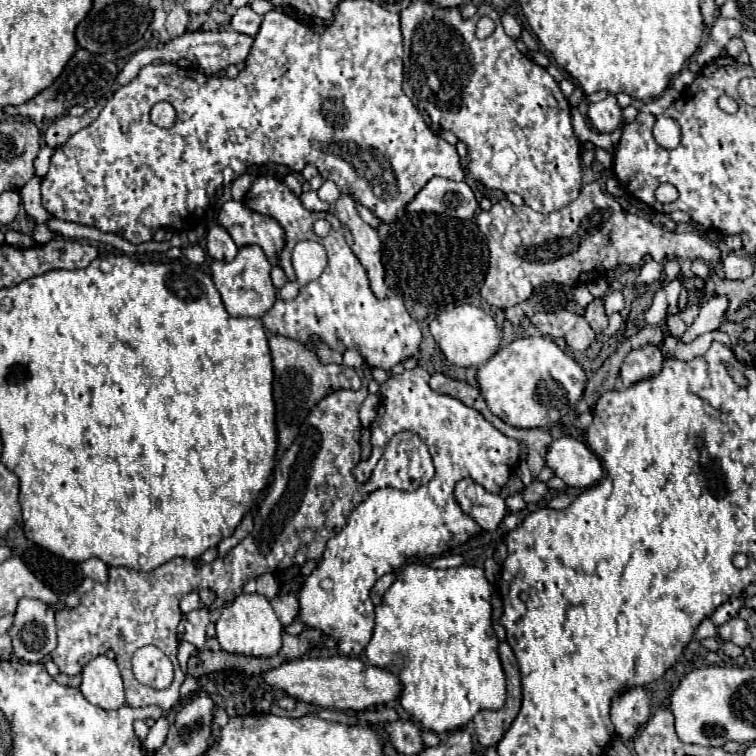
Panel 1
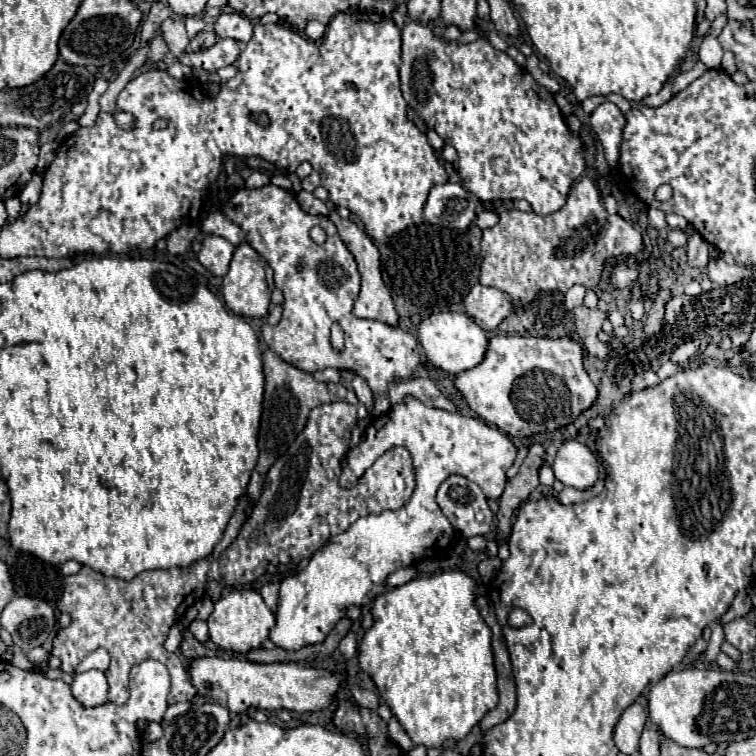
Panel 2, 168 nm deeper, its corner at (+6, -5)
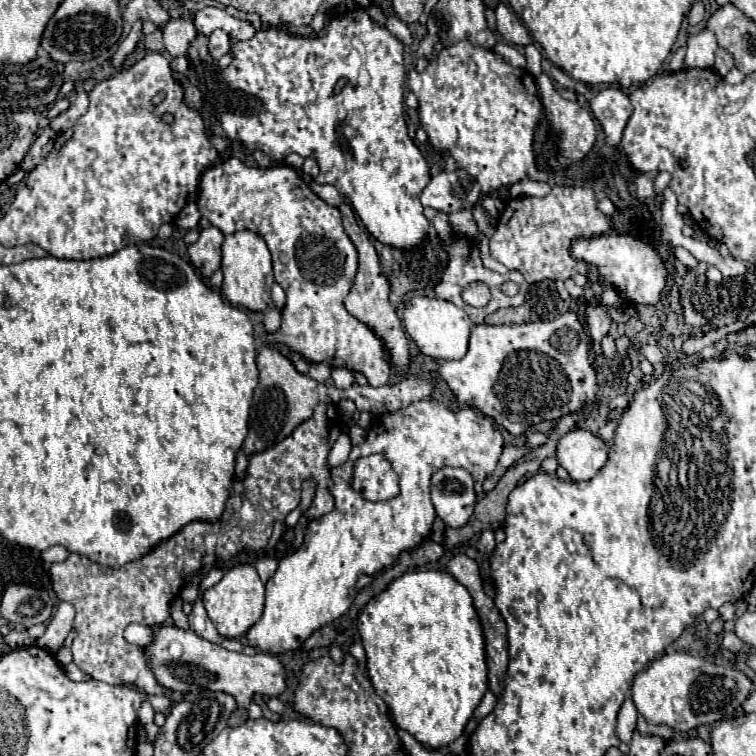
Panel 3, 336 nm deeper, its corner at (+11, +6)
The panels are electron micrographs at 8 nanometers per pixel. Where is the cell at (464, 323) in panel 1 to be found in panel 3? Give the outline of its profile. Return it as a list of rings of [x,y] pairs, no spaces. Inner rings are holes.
[[[414,297],[404,309],[404,329],[416,341],[418,349],[434,359],[454,361],[462,359],[468,351],[468,339],[474,323],[466,315],[464,309],[456,307],[444,299],[430,299],[430,297]]]

